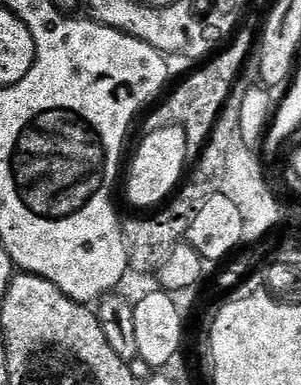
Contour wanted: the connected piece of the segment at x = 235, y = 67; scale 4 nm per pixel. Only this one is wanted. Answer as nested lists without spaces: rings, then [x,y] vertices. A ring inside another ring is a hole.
[[[239,31],[217,55],[207,59],[205,63],[198,66],[203,66],[203,68],[196,69],[195,72],[147,118],[146,126],[144,126],[146,132],[155,132],[164,126],[172,126],[173,124],[180,126],[184,130],[187,157],[197,158],[201,156],[202,149],[206,147],[206,142],[210,139],[210,134],[214,130],[214,124],[218,121],[219,114],[222,113],[222,109],[226,106],[226,99],[230,96],[230,91],[234,88],[235,84],[239,83],[241,76],[238,75],[241,74],[242,67],[246,64],[246,55],[248,55],[249,52],[251,55],[252,49],[256,44],[255,33],[253,36],[250,32],[241,32],[242,31]]]

